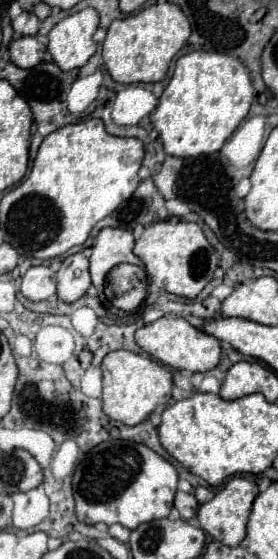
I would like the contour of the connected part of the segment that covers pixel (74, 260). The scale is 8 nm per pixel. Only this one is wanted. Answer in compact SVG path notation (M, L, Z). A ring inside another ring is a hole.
M84 252L68 256L56 276L58 286L58 298L62 302L76 302L86 294L90 288L90 274L88 274L88 258Z

